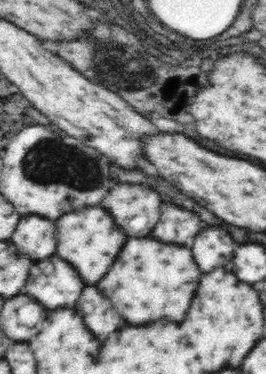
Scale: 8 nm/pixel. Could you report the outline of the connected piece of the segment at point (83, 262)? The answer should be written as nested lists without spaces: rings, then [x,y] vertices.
[[[93,206],[73,214],[65,214],[61,220],[57,220],[57,240],[57,254],[79,272],[85,284],[97,284],[113,266],[117,254],[127,242],[127,236],[103,208]]]

